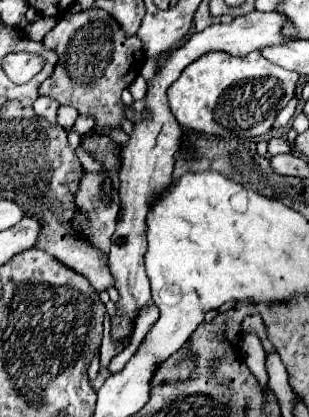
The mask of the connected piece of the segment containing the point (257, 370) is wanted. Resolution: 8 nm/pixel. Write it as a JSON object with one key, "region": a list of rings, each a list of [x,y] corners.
{"region":[[[245,334],[243,336],[243,342],[241,342],[241,352],[243,352],[245,364],[255,374],[259,386],[263,390],[267,390],[269,376],[267,376],[267,370],[265,370],[265,350],[261,346],[261,340],[255,334]]]}

